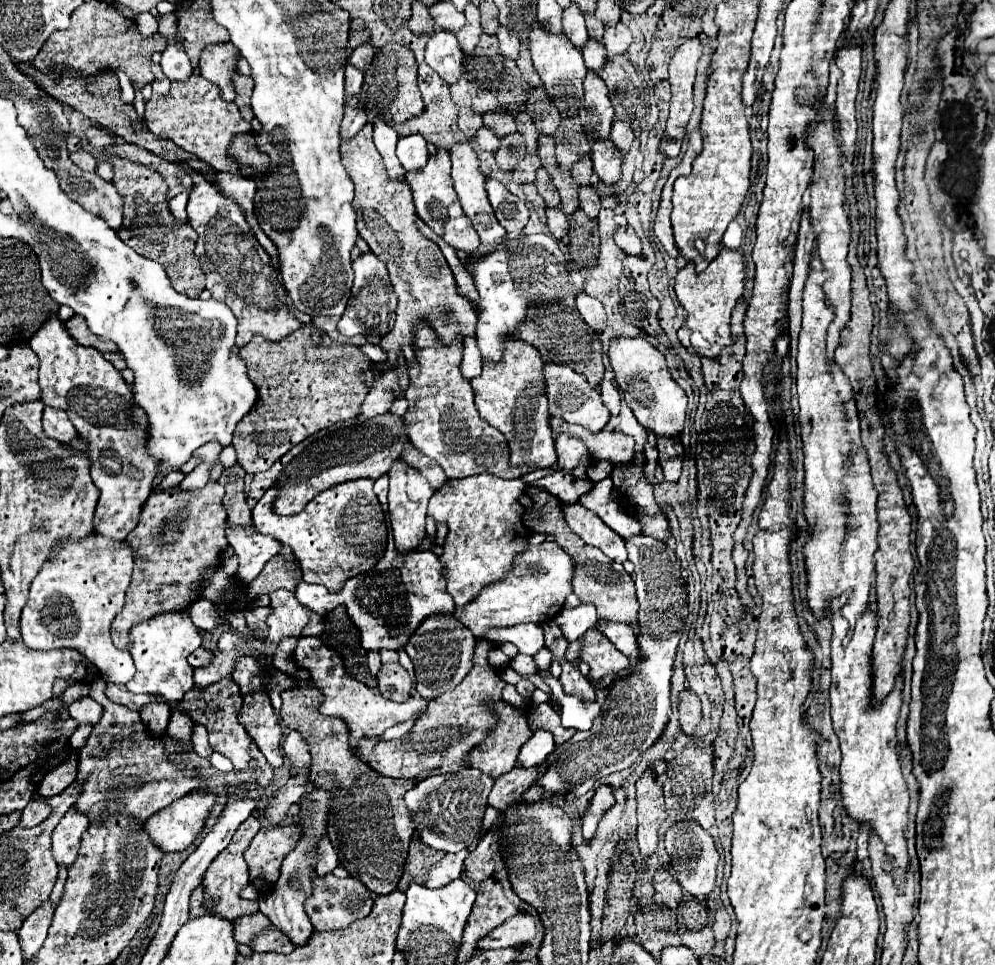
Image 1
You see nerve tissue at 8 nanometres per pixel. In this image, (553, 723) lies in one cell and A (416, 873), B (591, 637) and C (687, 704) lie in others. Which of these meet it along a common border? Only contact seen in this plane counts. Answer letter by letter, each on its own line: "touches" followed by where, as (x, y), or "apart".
A: apart
B: apart
C: apart

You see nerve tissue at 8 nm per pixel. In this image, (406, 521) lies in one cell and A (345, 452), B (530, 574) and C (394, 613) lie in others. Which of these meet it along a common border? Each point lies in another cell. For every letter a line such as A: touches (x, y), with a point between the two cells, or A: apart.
A: touches (392, 465)
B: apart
C: touches (405, 552)

